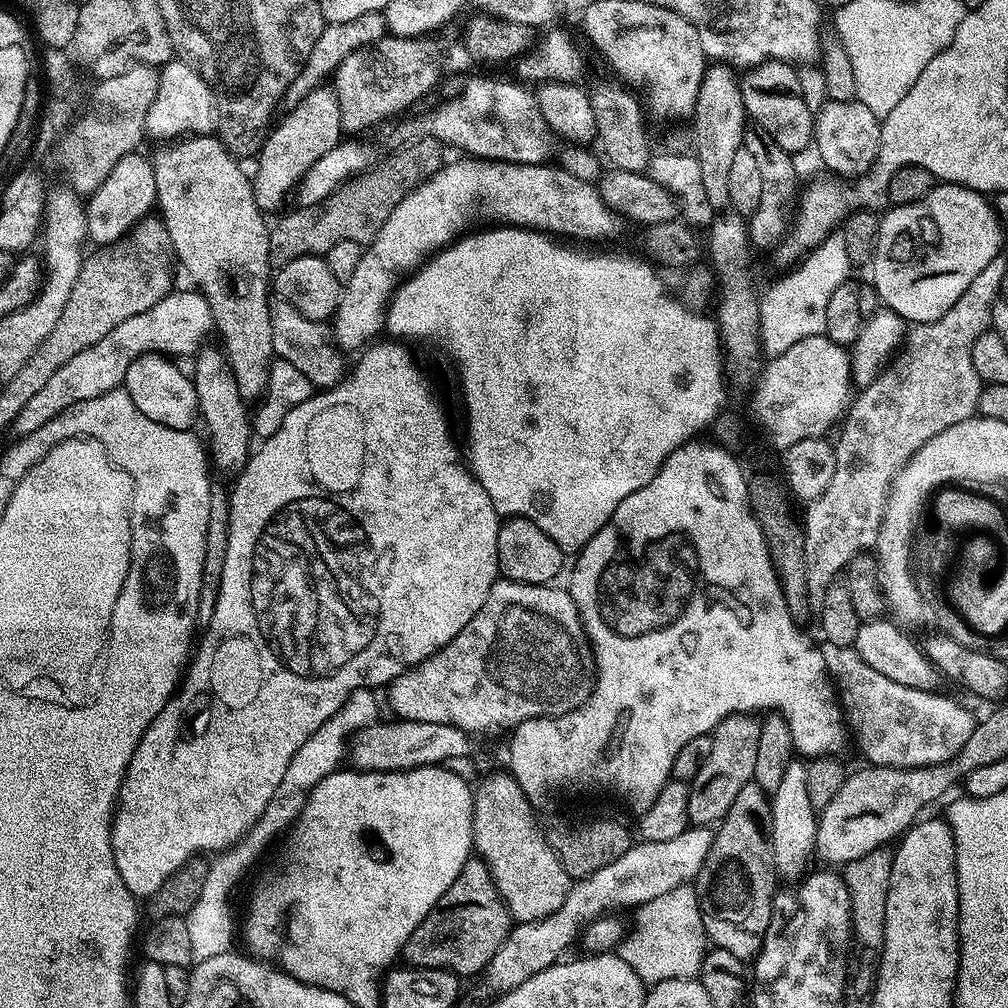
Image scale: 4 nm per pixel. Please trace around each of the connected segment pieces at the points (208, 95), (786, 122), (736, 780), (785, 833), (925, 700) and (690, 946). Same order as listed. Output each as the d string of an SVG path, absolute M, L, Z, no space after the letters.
M173 58L159 69L158 94L146 114L146 132L149 137L157 136L157 141L170 142L185 134L206 136L217 131L222 115L215 91L208 81L185 60Z
M782 63L757 65L739 77L740 93L744 110L749 121L757 124L759 131L770 141L773 149L784 154L809 151L814 140L814 113L804 104L797 91L797 71Z
M733 714L712 729L710 754L706 757L702 770L698 770L698 774L688 784L686 810L689 825L712 826L723 820L734 797L738 795L738 790L753 780L760 726L761 721L755 715Z
M792 758L785 768L782 780L776 792L771 793L772 806L772 853L779 875L799 877L808 864L816 845L816 822L818 808L810 802L810 793L806 790L807 763Z
M824 642L820 644L822 650L822 658L826 662L826 671L834 681L834 687L838 693L838 703L842 709L843 719L846 721L847 727L856 735L856 744L864 751L864 756L869 765L879 766L881 768L921 768L922 766L930 766L931 764L941 764L946 762L952 756L958 754L959 750L966 744L966 740L970 738L970 734L977 726L977 717L972 717L962 705L956 700L951 700L948 696L939 696L939 691L923 692L922 690L914 690L910 686L902 686L902 682L893 682L891 678L886 678L886 674L878 674L878 670L874 670L874 666L868 666L856 652L855 647L847 648L846 646L834 646L833 644Z
M685 886L670 890L650 902L639 905L639 912L640 921L636 924L636 930L633 933L631 931L618 946L618 954L626 962L626 966L630 966L630 970L634 970L634 974L648 986L667 980L691 980L699 977L706 953L706 937L702 926L700 899L696 896L695 887Z

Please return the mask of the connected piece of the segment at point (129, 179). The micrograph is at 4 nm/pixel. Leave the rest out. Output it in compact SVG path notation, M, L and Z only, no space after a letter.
M137 150L126 154L126 158L121 158L114 165L114 170L110 170L110 174L106 174L106 180L87 197L84 206L86 210L86 230L88 231L88 240L91 243L100 244L96 246L112 246L108 244L122 239L123 236L125 239L132 229L136 227L136 224L157 207L154 166L151 159L147 155L143 156L142 153L143 151Z

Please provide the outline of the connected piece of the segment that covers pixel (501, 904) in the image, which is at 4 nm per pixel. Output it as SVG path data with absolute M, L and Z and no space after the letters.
M469 858L462 866L458 878L438 898L436 907L422 918L422 922L404 943L402 956L409 965L419 968L446 968L450 972L463 974L483 969L494 958L498 946L514 926L506 902L496 889L492 870L487 861Z

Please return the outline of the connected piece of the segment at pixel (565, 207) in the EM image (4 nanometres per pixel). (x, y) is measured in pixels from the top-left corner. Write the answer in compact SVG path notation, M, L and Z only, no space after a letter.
M460 159L464 160L457 164L445 163L426 183L406 194L406 198L394 206L372 243L364 248L362 262L358 262L354 278L346 282L334 313L334 335L341 349L360 350L371 341L368 339L385 325L392 293L402 277L418 268L426 257L457 239L459 228L468 220L468 207L475 200L484 200L484 212L496 219L493 221L531 228L572 242L616 240L624 232L624 217L606 204L599 187L576 178L564 166L552 168L551 163L506 164Z

